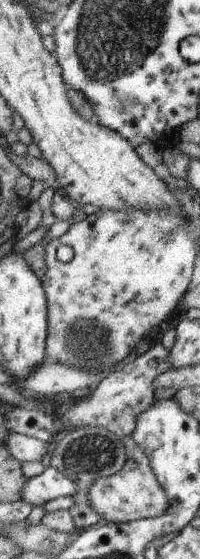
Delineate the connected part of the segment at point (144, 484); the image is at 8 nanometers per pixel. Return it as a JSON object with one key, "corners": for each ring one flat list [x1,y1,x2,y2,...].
{"corners":[[131,435,121,438,119,442,125,446,127,455,123,469,88,483,89,489,84,491,88,505,91,505,93,511,101,517,102,523,107,524,127,523,163,515,169,509,169,498,165,495,165,488,161,487,156,478,148,456,135,443]]}

